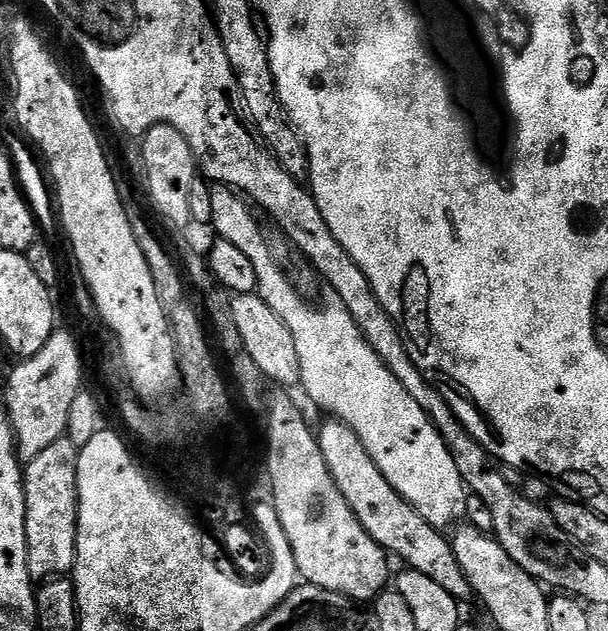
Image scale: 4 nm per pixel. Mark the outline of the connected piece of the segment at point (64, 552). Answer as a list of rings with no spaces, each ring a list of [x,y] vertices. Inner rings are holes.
[[[67,438],[53,442],[23,469],[26,494],[26,562],[33,581],[64,578],[76,567],[80,501],[76,499],[80,449]]]

